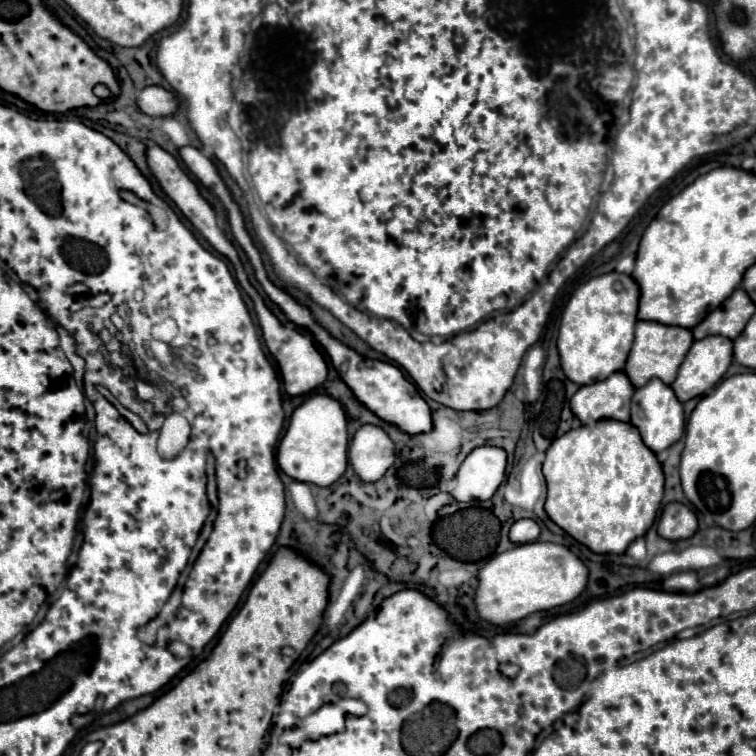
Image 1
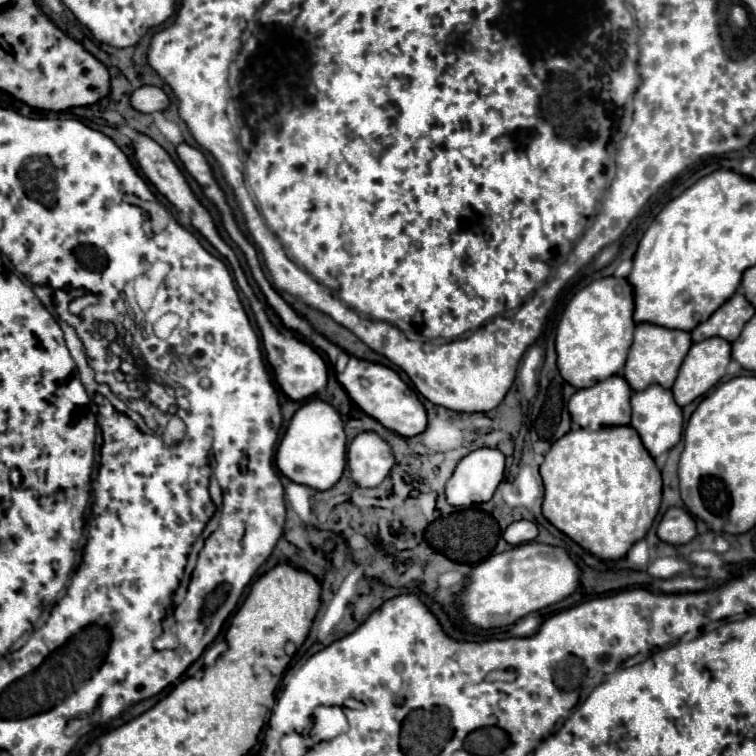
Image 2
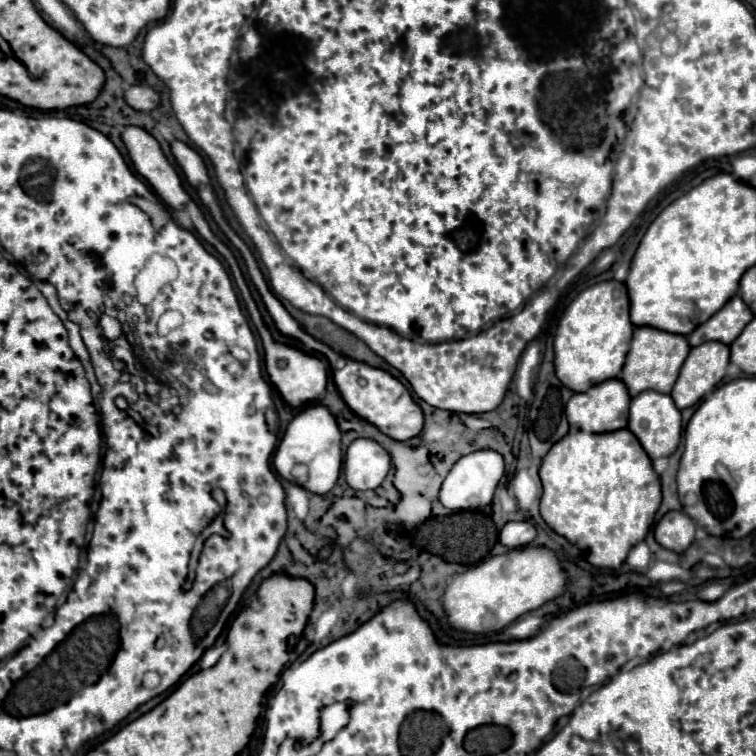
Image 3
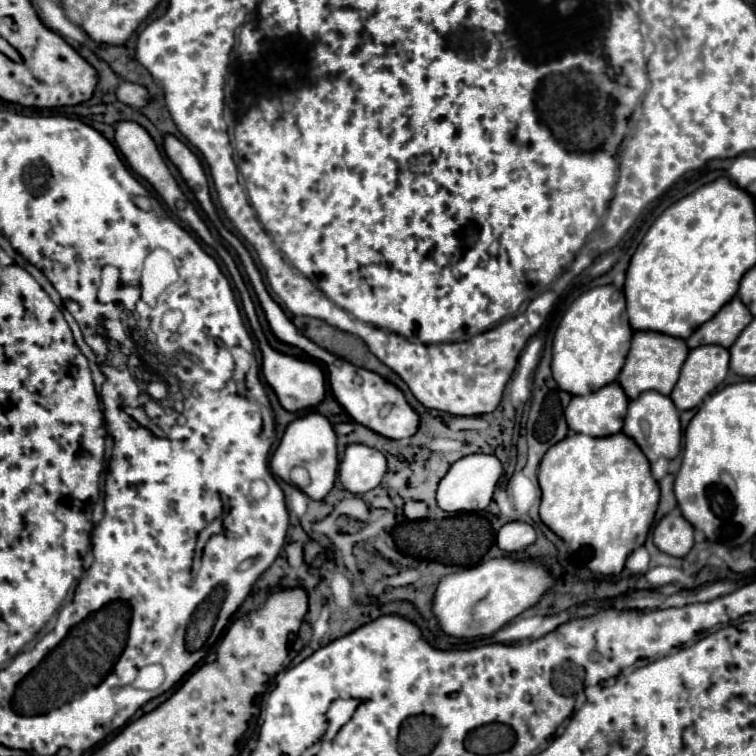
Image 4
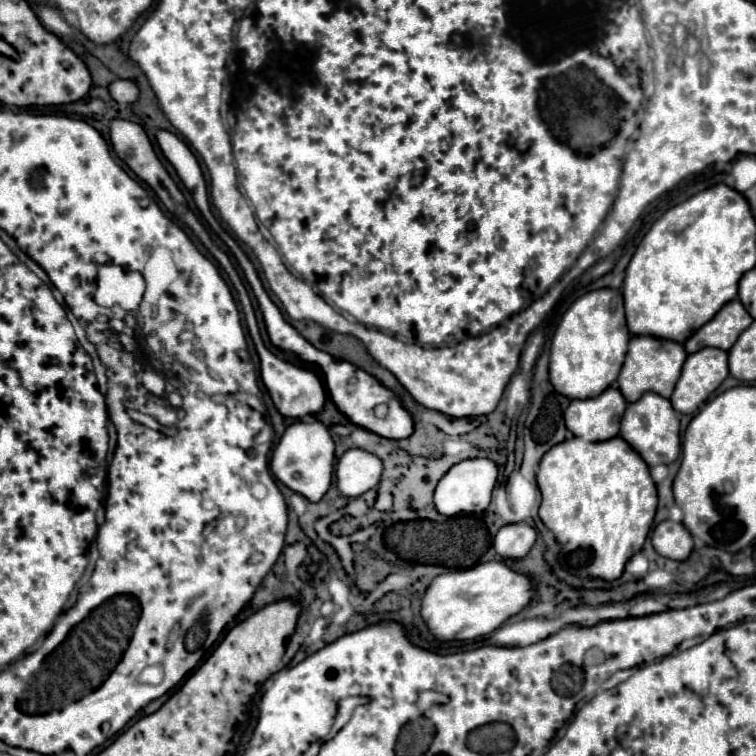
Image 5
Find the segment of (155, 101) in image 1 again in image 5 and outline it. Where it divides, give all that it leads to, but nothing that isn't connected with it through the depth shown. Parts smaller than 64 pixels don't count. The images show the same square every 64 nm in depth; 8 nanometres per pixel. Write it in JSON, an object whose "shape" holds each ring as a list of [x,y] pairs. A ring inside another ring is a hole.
{"shape":[[[114,80],[110,82],[108,86],[110,90],[110,96],[116,100],[116,102],[122,102],[122,104],[132,104],[138,100],[138,86],[132,82],[132,80]]]}

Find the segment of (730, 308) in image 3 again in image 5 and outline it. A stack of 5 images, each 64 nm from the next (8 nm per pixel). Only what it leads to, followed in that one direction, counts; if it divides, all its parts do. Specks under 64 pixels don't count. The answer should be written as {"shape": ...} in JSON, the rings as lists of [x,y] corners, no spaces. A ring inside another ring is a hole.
{"shape":[[[732,300],[708,324],[704,324],[692,338],[686,340],[684,350],[692,354],[692,352],[698,352],[700,348],[712,346],[712,348],[720,348],[728,352],[732,344],[738,340],[740,332],[744,332],[744,328],[748,328],[752,322],[754,322],[752,316],[748,316],[740,300]]]}

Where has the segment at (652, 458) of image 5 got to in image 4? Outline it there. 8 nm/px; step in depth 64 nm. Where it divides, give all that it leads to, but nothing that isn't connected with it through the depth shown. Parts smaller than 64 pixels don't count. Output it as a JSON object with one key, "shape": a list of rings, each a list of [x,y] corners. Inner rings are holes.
{"shape":[[[642,392],[636,400],[628,404],[628,414],[624,418],[624,428],[622,432],[636,440],[638,448],[644,452],[644,456],[650,462],[656,462],[658,458],[676,458],[680,452],[680,440],[682,440],[682,430],[680,430],[680,416],[672,400],[660,392]]]}

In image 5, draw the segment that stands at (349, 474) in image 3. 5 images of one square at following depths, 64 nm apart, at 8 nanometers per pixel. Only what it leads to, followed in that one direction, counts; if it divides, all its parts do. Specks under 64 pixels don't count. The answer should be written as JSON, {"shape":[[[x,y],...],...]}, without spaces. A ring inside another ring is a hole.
{"shape":[[[360,448],[342,454],[336,464],[336,488],[346,498],[358,498],[374,488],[382,474],[382,462]]]}

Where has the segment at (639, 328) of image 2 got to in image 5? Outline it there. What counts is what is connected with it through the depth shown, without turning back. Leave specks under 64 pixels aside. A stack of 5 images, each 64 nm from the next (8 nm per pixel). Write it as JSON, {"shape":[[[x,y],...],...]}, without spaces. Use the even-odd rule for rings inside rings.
{"shape":[[[632,336],[628,354],[618,376],[618,388],[628,402],[636,402],[646,392],[656,392],[664,398],[670,398],[676,380],[680,378],[682,364],[686,360],[686,350],[682,344],[672,340],[658,340],[650,336]]]}

